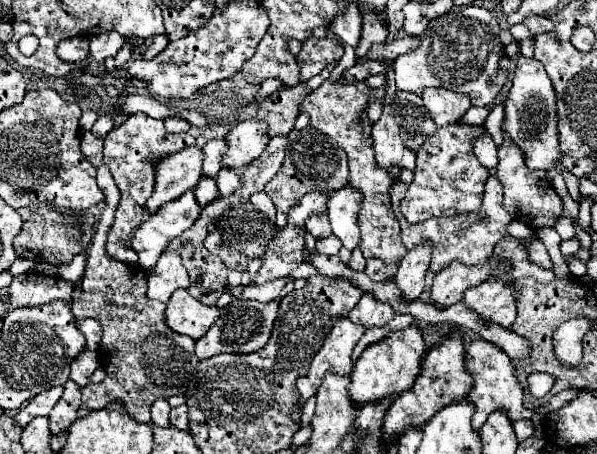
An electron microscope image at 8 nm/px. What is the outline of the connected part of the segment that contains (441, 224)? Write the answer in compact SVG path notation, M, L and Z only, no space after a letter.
M489 177L487 179L485 197L483 197L481 209L477 209L473 213L465 213L465 215L455 215L455 217L431 217L431 219L427 219L423 223L417 223L417 225L407 223L407 219L401 215L400 211L399 203L404 199L408 187L409 185L405 185L401 181L395 187L391 187L393 213L395 213L397 221L401 223L403 245L407 249L413 249L413 247L421 245L421 241L429 241L433 245L429 273L439 273L441 269L445 269L453 261L461 261L465 265L481 265L483 261L487 261L491 257L495 243L501 237L507 237L507 225L511 223L511 217L505 211L505 207L501 205L503 187L501 187L501 183L499 183L497 177Z

